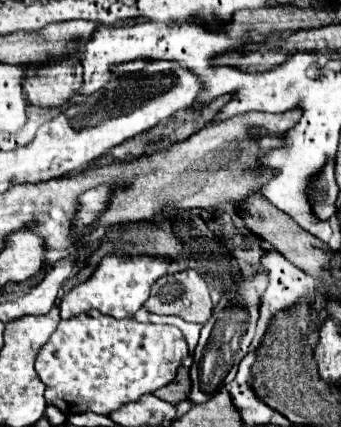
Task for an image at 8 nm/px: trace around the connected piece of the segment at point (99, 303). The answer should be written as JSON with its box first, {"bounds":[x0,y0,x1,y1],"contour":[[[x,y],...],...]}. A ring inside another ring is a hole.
{"bounds":[60,256,170,318],"contour":[[[104,256],[98,270],[92,278],[80,286],[76,286],[70,294],[66,294],[60,302],[60,316],[72,318],[80,312],[88,312],[90,308],[100,310],[102,314],[114,318],[132,318],[136,310],[142,308],[150,294],[150,286],[168,274],[170,262],[166,258],[152,258],[152,256]]]}

